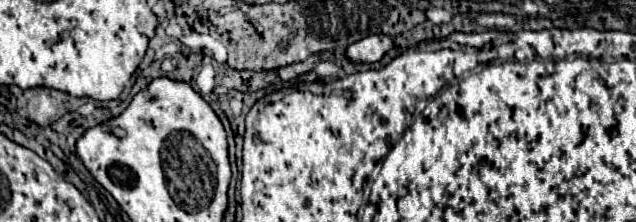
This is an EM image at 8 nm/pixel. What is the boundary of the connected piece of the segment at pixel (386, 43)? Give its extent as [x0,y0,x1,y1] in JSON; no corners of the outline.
[347,33,393,63]

